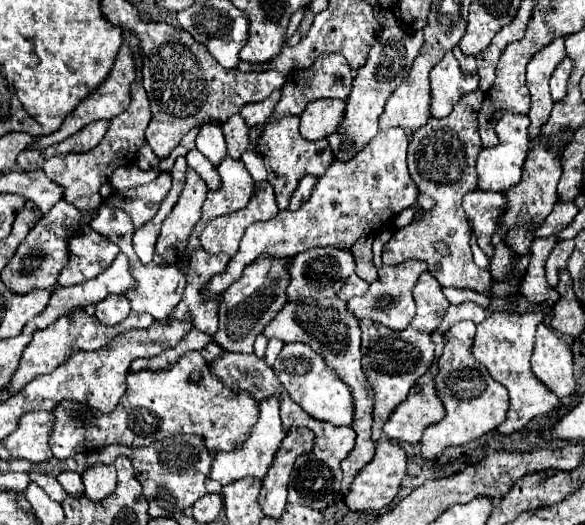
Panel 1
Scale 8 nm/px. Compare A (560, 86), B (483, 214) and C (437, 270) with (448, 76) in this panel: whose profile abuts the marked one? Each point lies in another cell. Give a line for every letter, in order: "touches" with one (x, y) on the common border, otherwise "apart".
A: apart
B: apart
C: touches (455, 103)

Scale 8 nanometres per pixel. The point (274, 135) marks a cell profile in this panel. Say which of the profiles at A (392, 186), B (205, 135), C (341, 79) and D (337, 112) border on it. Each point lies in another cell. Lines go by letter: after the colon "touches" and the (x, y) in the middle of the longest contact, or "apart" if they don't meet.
A: touches (326, 169)
B: apart
C: touches (270, 122)
D: touches (306, 139)

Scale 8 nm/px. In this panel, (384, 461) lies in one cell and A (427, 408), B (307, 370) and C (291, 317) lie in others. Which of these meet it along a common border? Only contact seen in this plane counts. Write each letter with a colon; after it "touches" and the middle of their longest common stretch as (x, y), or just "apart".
A: touches (391, 440)
B: apart
C: touches (367, 463)

